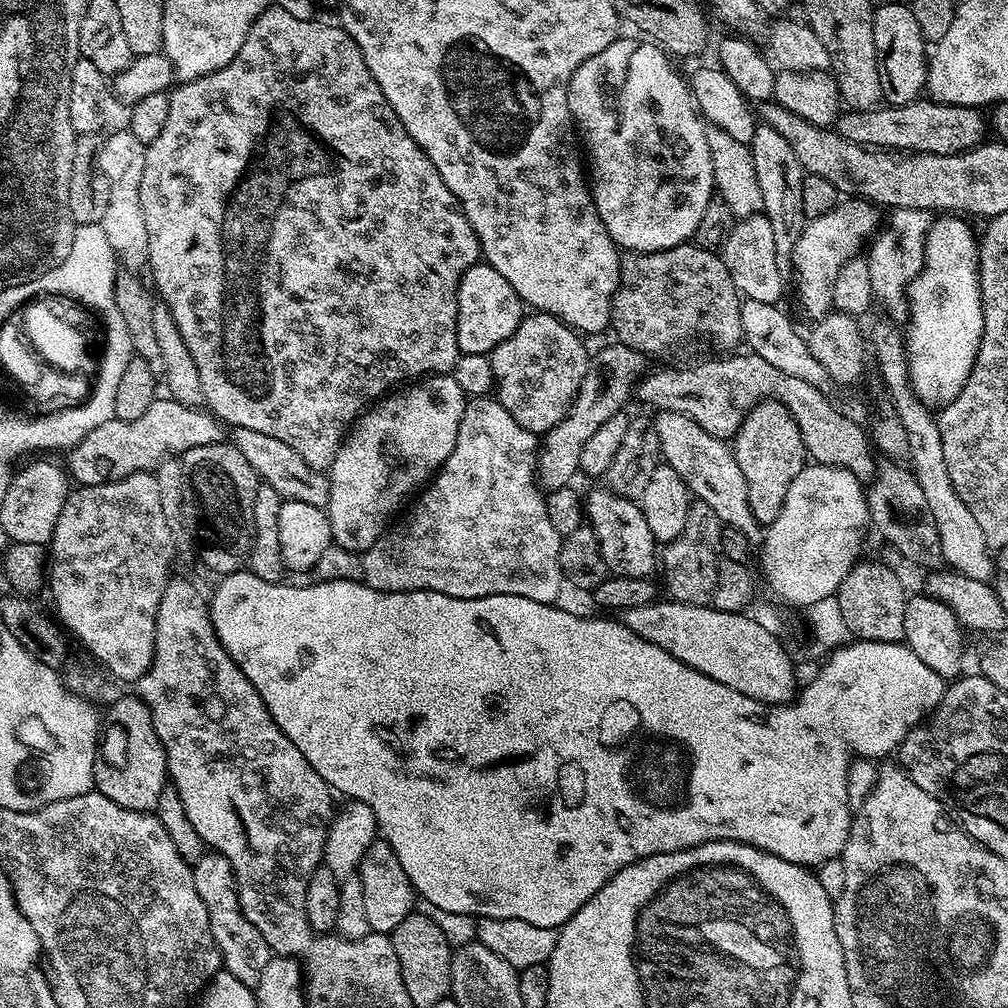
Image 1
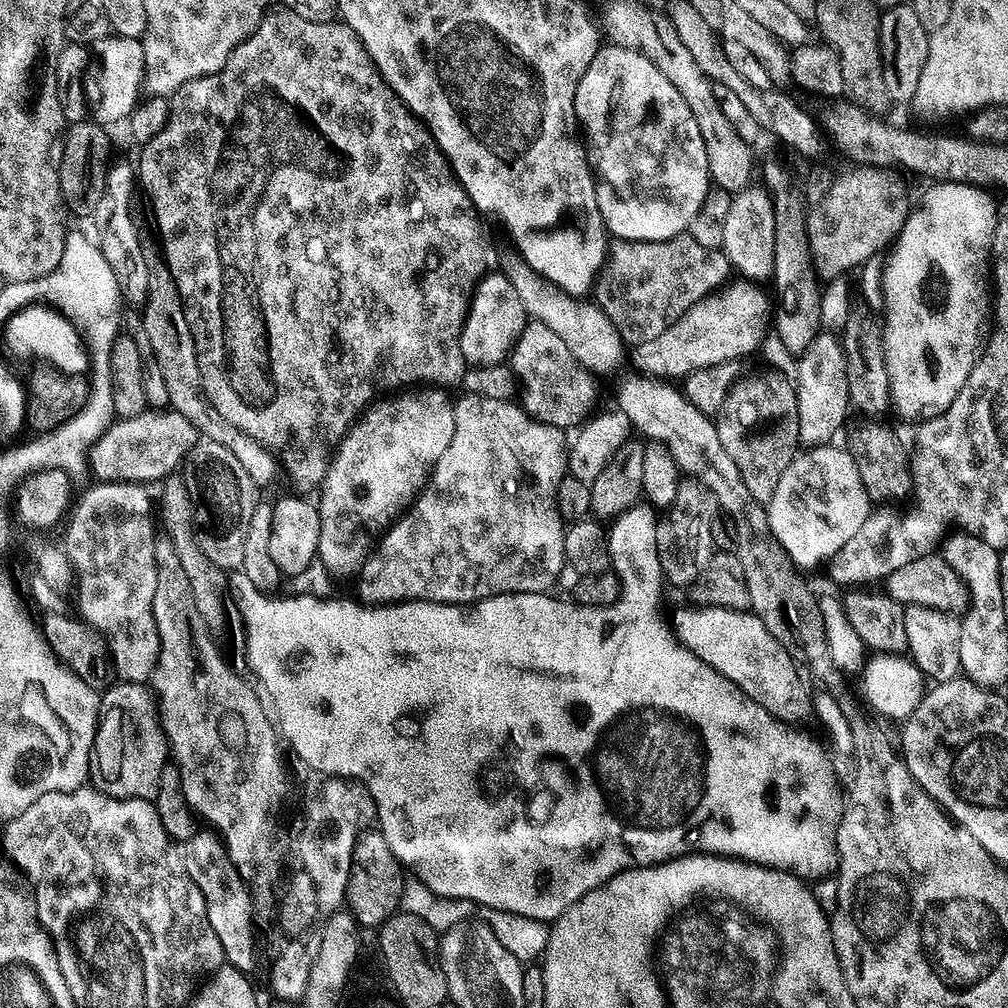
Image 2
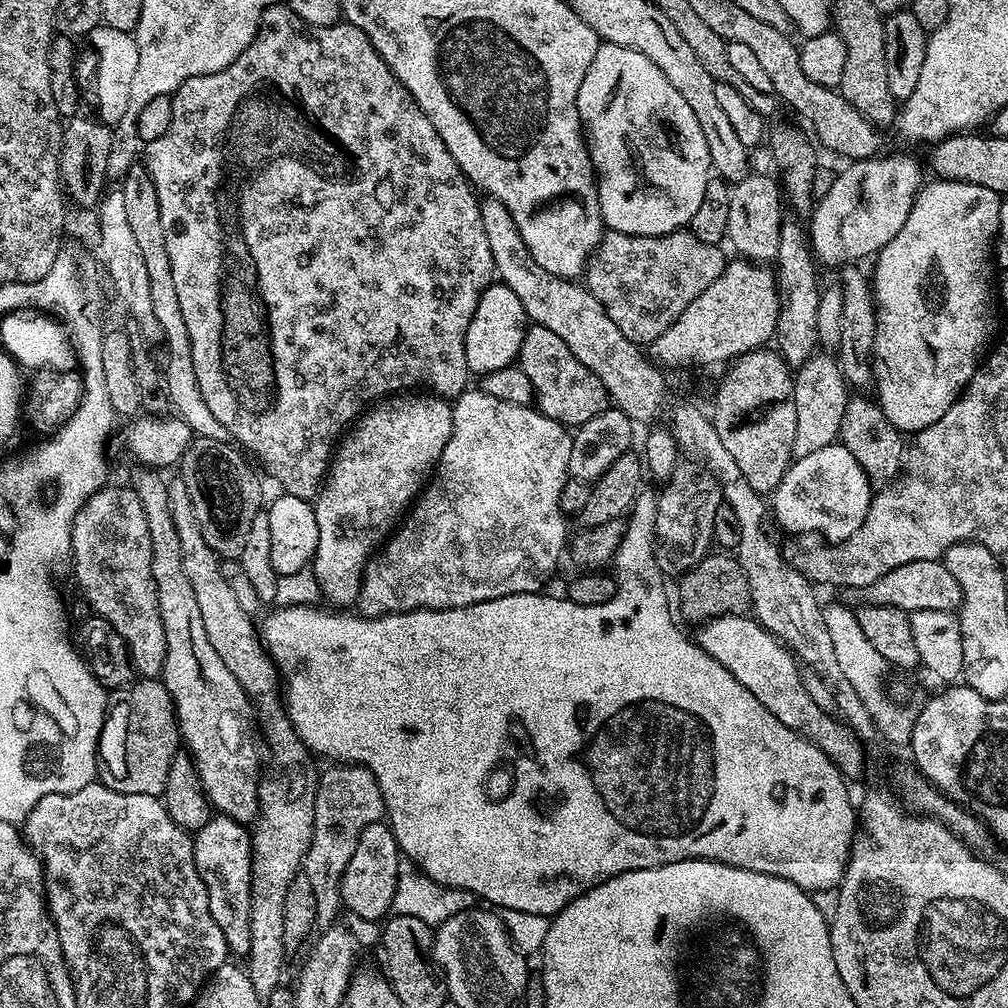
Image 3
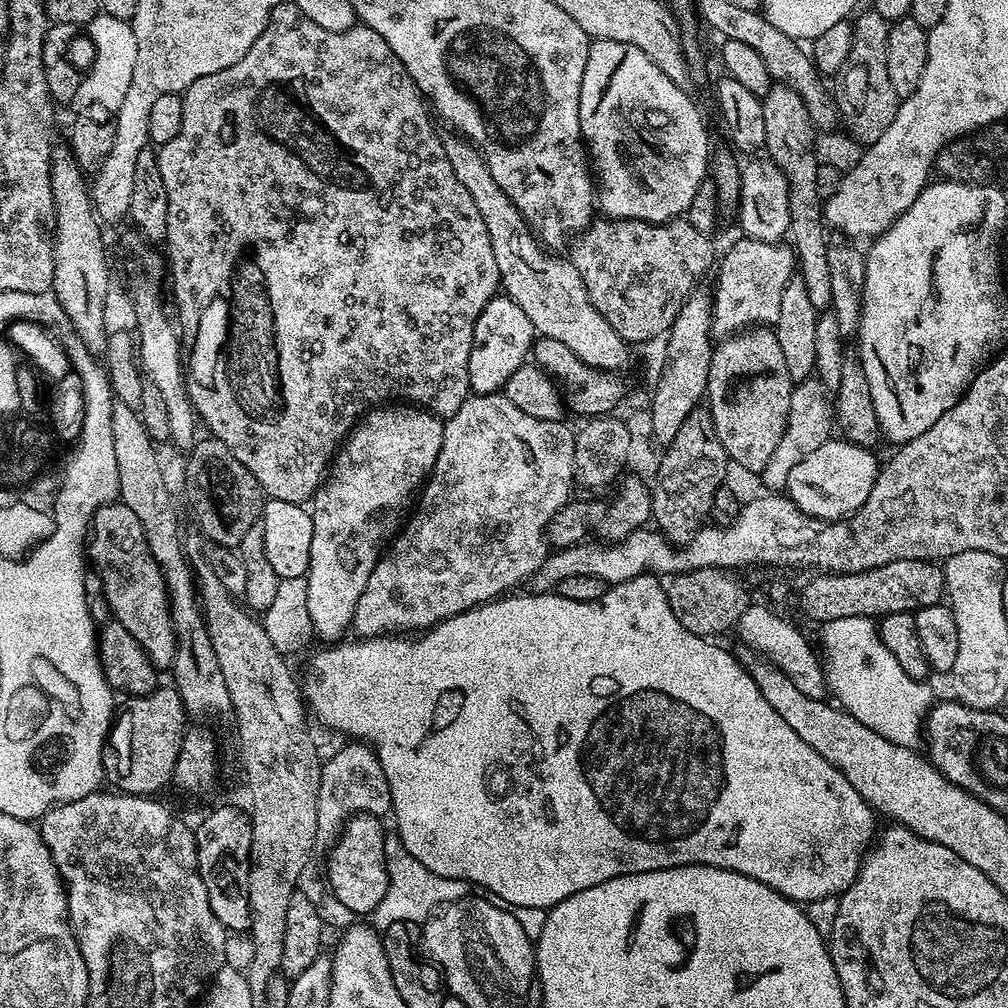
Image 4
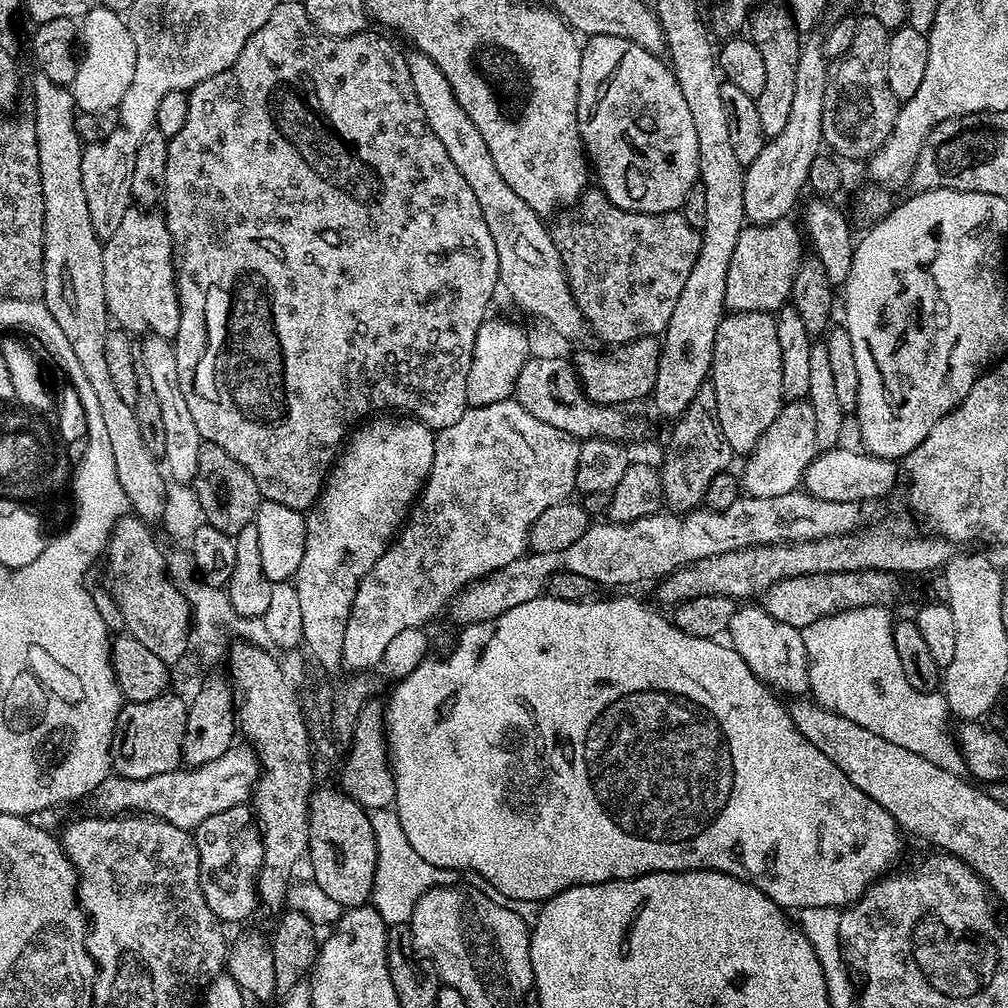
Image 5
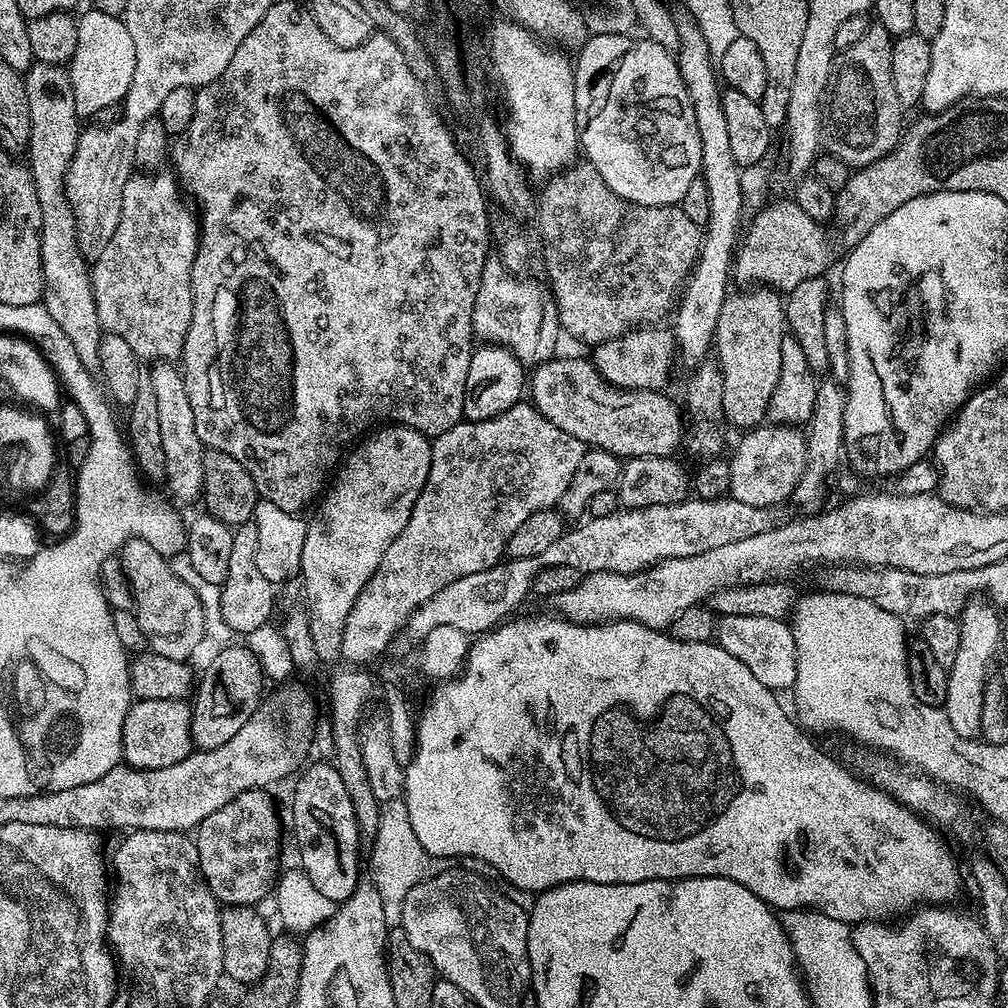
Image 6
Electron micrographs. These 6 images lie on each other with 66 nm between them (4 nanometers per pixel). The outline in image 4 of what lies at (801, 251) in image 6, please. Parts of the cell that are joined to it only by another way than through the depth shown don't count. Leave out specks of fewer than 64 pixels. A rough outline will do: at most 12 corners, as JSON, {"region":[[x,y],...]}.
{"region":[[740,238],[711,293],[713,333],[775,326],[793,249]]}

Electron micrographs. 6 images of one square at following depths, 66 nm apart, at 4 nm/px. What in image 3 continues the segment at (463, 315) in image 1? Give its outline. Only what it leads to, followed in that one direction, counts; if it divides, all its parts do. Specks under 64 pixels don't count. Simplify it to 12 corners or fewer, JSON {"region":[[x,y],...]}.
{"region":[[501,282],[464,335],[469,373],[509,367],[530,321]]}

